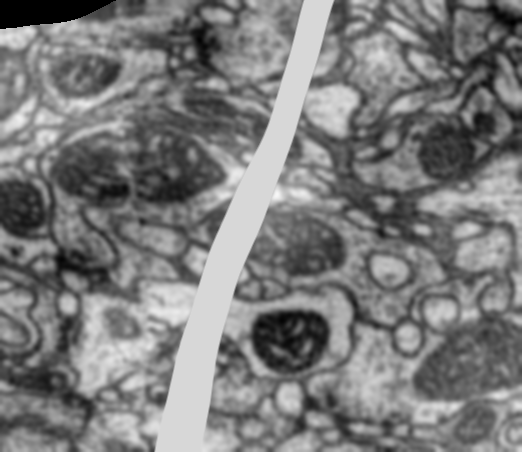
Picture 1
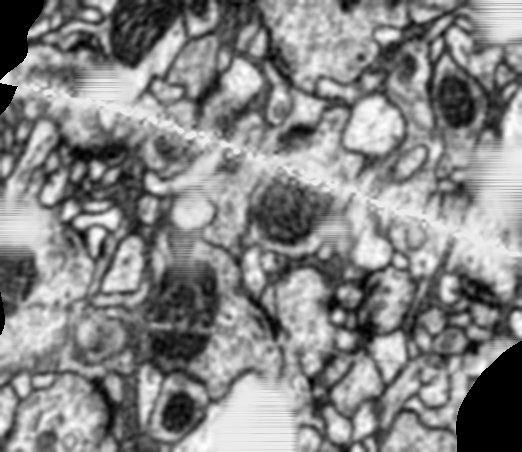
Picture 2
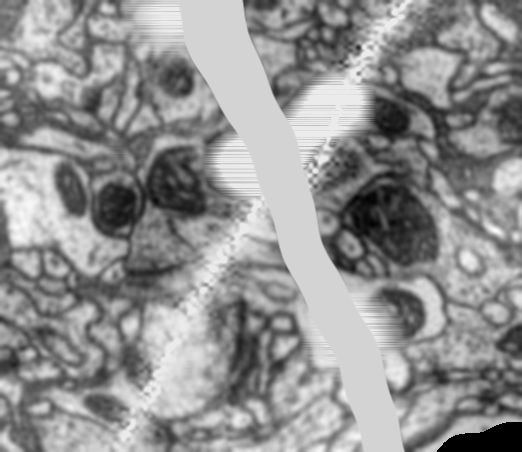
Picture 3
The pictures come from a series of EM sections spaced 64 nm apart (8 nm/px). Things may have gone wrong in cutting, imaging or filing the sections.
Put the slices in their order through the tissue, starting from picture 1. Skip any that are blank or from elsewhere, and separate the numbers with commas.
1, 3, 2

